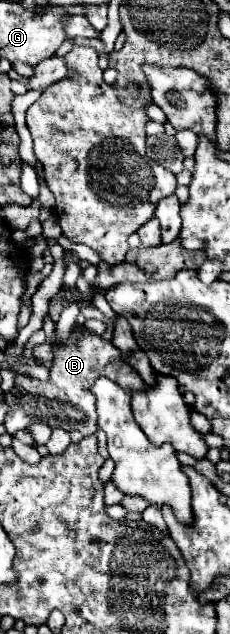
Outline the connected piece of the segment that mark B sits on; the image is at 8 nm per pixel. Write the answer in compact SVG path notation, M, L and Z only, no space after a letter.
M82 328L78 332L78 340L76 344L72 344L72 340L68 340L64 346L54 346L54 362L52 362L52 370L50 370L50 380L40 382L36 378L28 378L28 376L18 376L16 380L16 392L22 392L22 396L32 396L32 400L46 400L46 420L52 428L76 428L80 430L82 436L90 436L96 434L98 426L96 426L96 408L94 408L94 396L90 392L90 386L94 384L96 378L106 376L112 378L112 382L116 382L120 388L128 390L128 392L146 392L148 384L138 376L138 372L134 368L130 368L130 364L126 364L120 358L120 350L102 340L100 336L92 336L90 332L86 332L86 328Z

